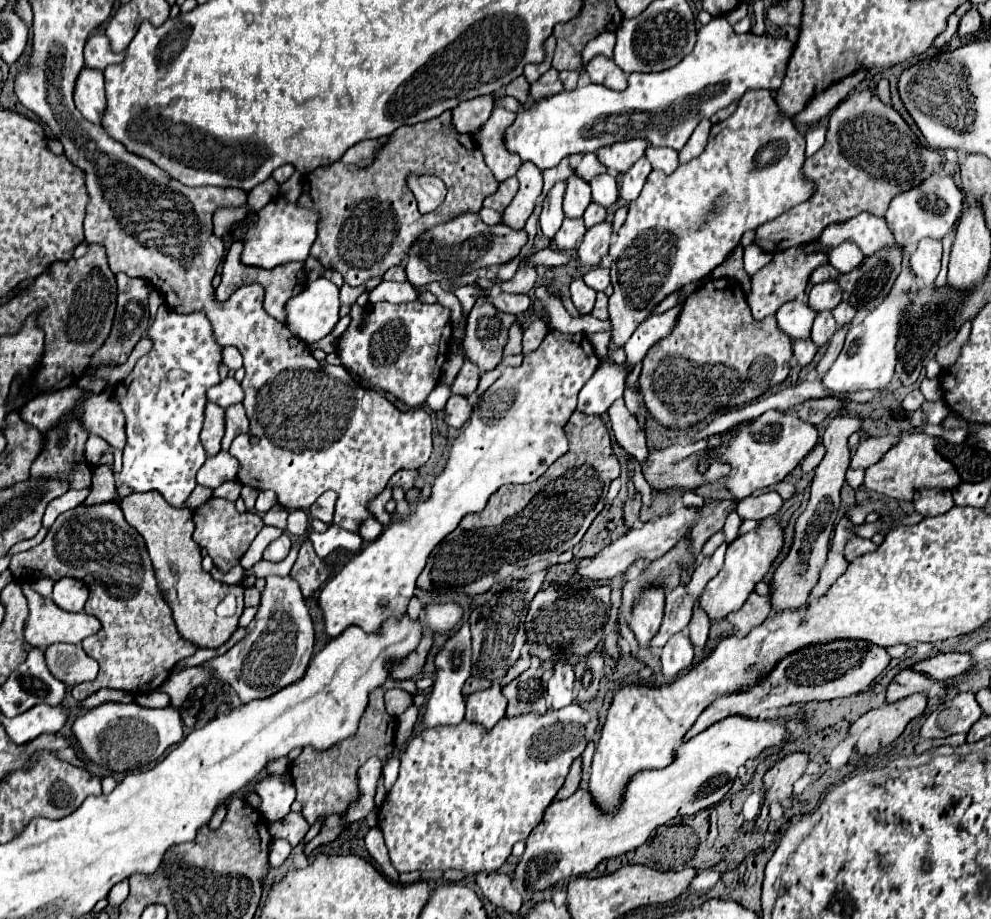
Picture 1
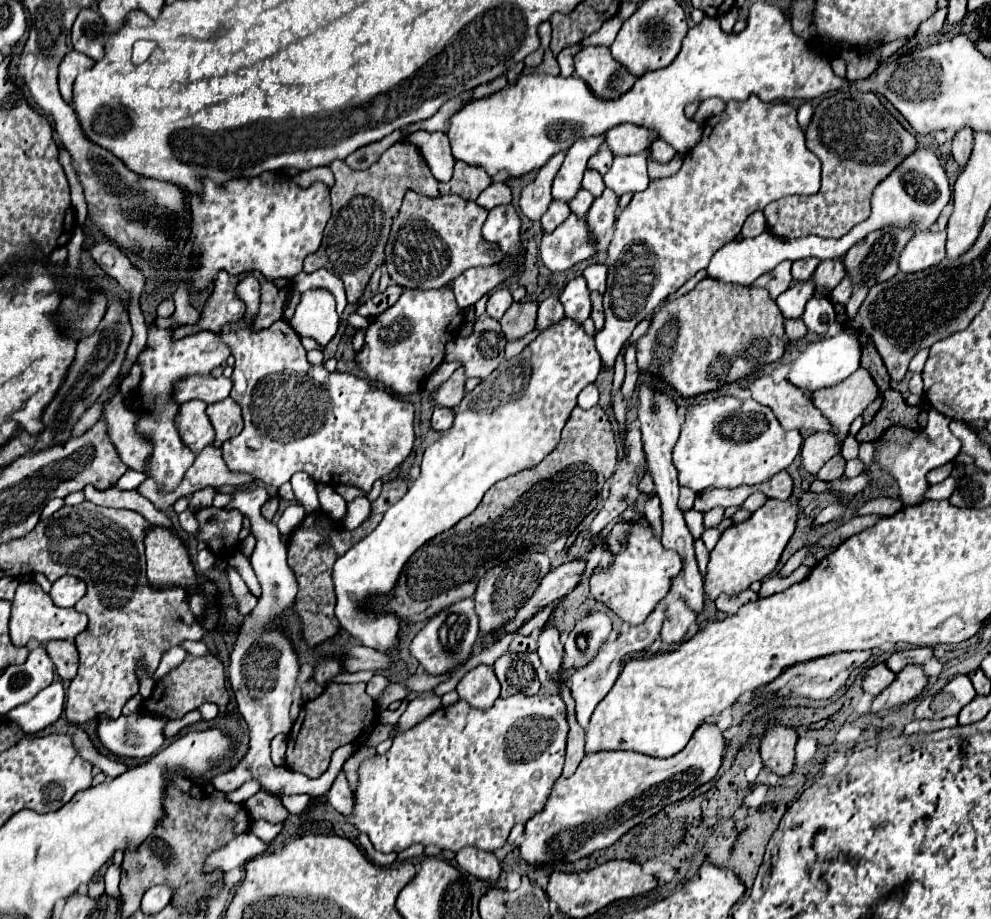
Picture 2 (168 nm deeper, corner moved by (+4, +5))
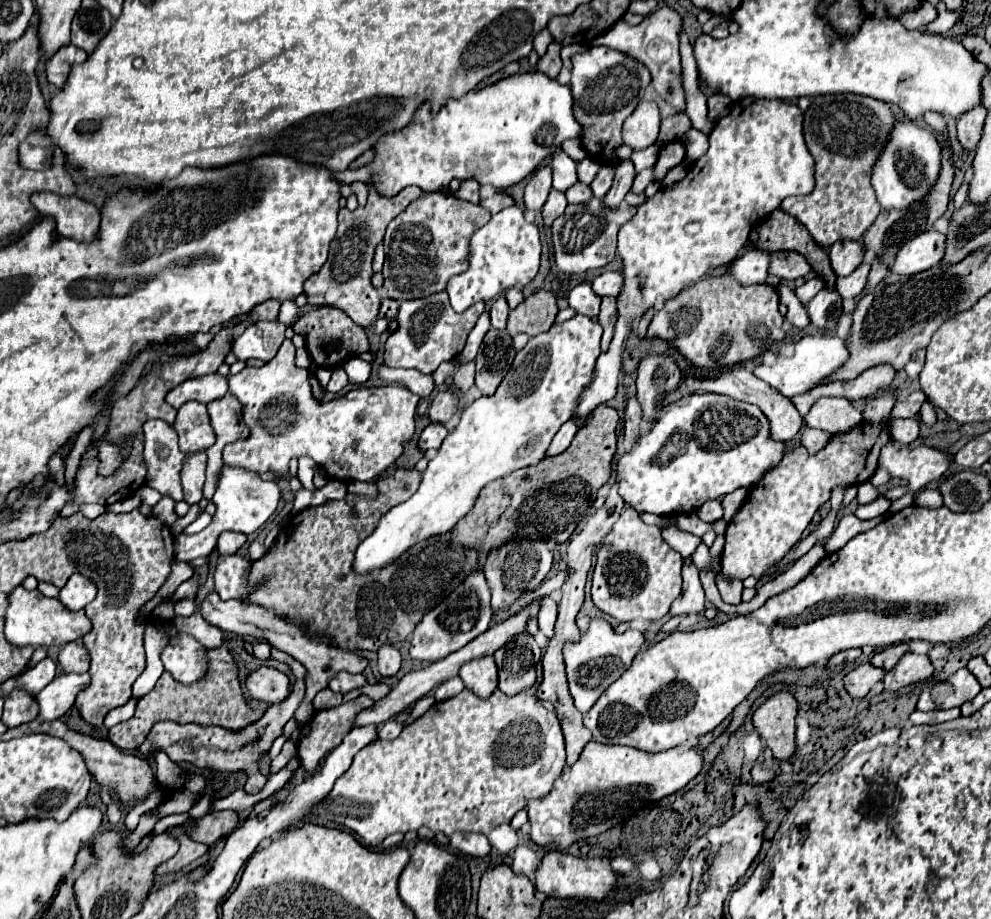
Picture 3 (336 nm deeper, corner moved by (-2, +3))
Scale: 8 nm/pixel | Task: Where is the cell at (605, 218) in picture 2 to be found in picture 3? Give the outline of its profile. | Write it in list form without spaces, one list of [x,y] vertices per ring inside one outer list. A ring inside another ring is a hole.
[[[622,158],[622,162],[616,168],[616,176],[614,176],[614,184],[610,188],[610,192],[602,198],[604,206],[608,208],[618,208],[620,202],[624,200],[624,196],[630,192],[632,188],[632,180],[634,180],[634,170],[632,170],[632,162],[630,158]]]

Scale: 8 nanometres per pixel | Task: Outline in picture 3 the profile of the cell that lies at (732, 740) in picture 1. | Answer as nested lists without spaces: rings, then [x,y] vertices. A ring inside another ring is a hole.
[[[588,742],[574,766],[566,766],[556,778],[548,798],[528,804],[530,838],[546,850],[568,850],[578,840],[594,838],[624,822],[638,810],[652,808],[654,802],[682,790],[702,772],[702,752],[692,746],[680,746],[650,754],[638,748],[606,746]]]

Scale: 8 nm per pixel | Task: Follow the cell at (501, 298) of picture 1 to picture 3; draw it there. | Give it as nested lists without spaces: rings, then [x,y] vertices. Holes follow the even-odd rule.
[[[498,296],[496,302],[494,302],[492,308],[490,308],[492,326],[498,328],[498,330],[504,330],[504,328],[506,328],[506,320],[508,320],[508,312],[510,312],[510,308],[508,308],[506,298],[504,298],[504,296]]]

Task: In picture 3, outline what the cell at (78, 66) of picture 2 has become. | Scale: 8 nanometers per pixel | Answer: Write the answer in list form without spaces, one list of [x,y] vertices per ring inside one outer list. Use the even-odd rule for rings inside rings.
[[[72,44],[60,48],[60,50],[52,56],[52,60],[46,62],[48,80],[50,80],[56,88],[64,88],[72,66],[86,62],[86,58],[88,58],[88,54],[86,54],[84,50],[78,50],[78,48],[72,46]]]

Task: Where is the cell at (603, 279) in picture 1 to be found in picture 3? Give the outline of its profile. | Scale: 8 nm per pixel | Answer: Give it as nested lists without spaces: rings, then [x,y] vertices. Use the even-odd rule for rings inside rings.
[[[604,272],[600,274],[598,278],[594,278],[592,282],[592,288],[598,296],[614,296],[620,292],[620,286],[622,286],[622,274],[620,272]]]

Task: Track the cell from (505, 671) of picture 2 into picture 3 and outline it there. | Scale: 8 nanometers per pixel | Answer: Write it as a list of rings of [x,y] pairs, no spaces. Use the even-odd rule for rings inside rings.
[[[528,632],[500,648],[494,658],[498,666],[498,690],[508,696],[516,696],[536,686],[536,670],[540,666],[542,652]]]

